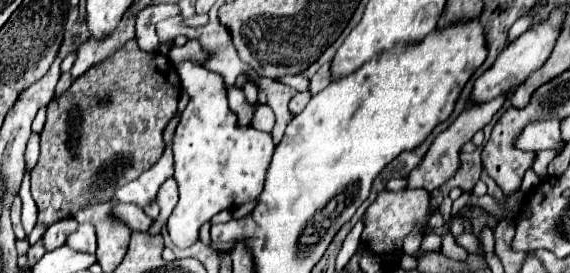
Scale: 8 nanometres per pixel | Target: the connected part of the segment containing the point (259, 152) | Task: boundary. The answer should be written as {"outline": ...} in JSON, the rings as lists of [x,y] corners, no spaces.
{"outline":[[[181,62],[175,68],[183,80],[189,104],[173,136],[179,202],[169,216],[167,230],[175,246],[189,248],[197,242],[199,228],[215,214],[257,200],[275,142],[269,132],[237,124],[237,116],[227,106],[227,86],[221,74],[195,62]]]}

